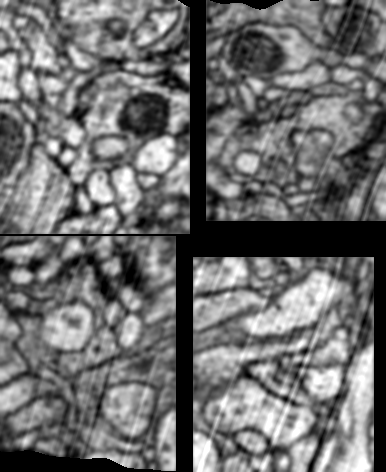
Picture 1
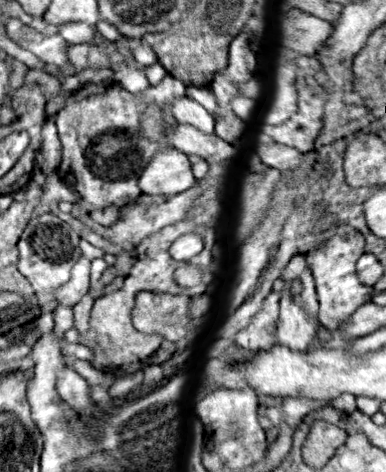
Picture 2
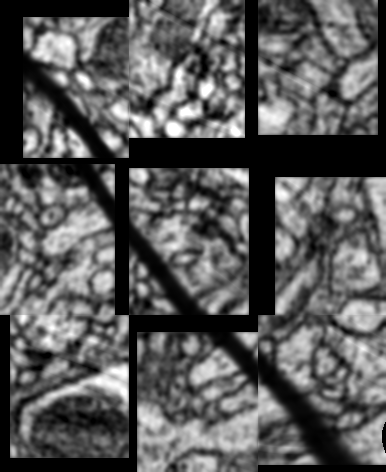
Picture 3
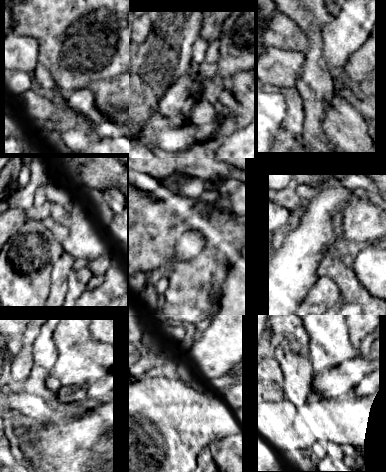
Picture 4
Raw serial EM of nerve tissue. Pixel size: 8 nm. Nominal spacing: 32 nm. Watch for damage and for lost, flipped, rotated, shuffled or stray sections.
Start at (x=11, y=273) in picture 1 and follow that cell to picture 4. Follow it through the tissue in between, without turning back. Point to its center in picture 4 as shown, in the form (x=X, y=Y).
(x=204, y=113)

